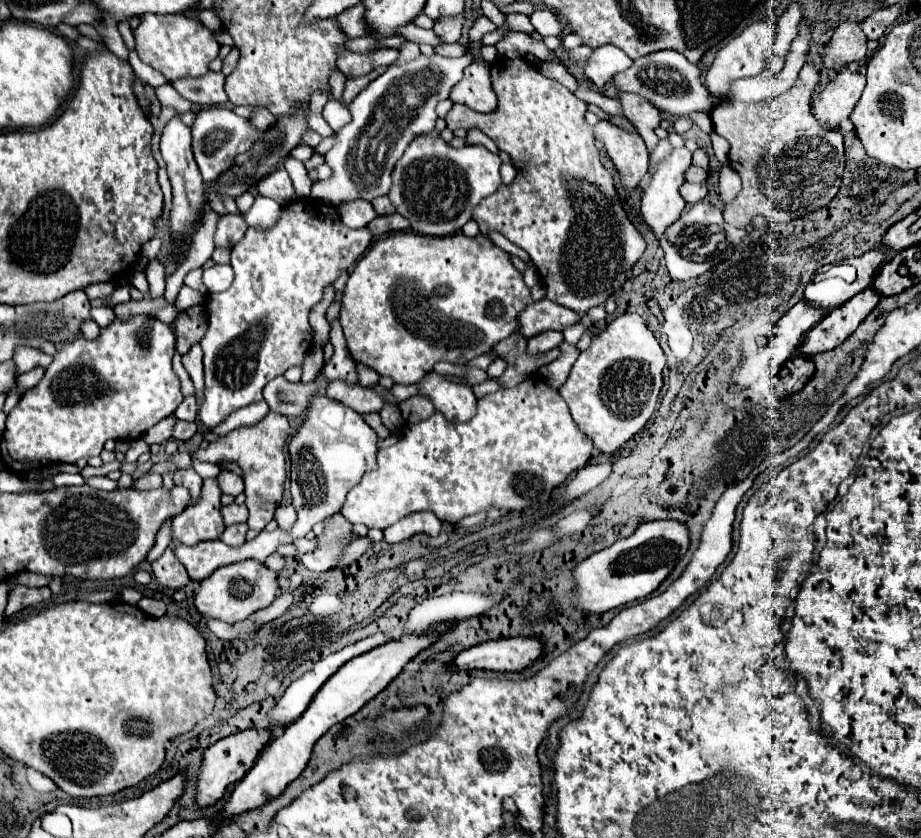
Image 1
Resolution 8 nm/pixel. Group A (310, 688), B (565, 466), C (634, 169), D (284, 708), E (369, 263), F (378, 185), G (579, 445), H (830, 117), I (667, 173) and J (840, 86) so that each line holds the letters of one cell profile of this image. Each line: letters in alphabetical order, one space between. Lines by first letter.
A D
B G
C
E
F
H J
I

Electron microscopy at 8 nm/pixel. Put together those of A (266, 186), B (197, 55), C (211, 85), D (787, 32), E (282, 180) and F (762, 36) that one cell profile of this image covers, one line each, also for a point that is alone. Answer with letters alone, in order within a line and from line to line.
A E
B
C
D
F

